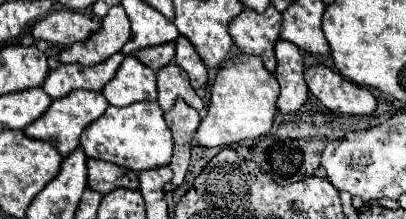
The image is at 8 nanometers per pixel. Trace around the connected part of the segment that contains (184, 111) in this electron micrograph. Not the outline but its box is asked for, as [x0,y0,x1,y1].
[165,98,201,188]

